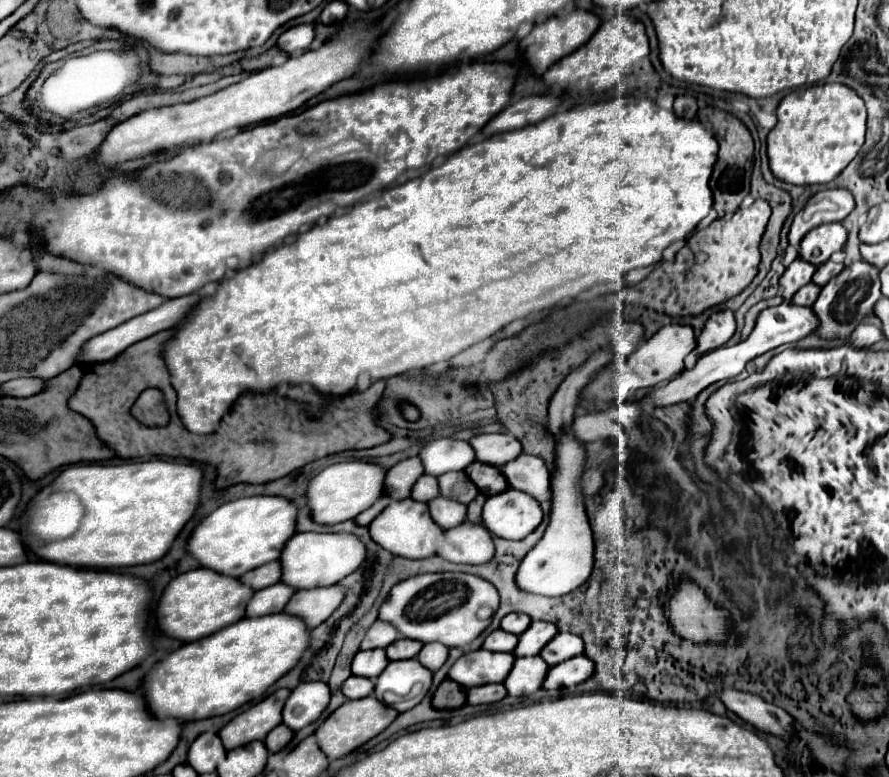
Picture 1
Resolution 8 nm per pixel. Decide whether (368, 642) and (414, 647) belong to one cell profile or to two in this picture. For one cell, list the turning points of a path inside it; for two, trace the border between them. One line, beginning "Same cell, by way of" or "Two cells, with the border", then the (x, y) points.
Two cells, with the border (385, 649), (389, 645), (391, 645), (391, 643), (394, 643), (395, 641), (397, 641), (397, 639), (400, 638)

